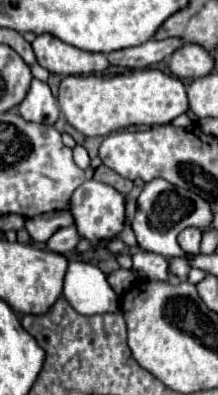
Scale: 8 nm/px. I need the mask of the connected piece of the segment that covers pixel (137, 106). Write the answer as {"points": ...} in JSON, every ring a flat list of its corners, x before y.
{"points":[[137,69,137,71,131,71,129,75,115,75,115,77,69,75,61,81,57,99,59,99,59,107,61,107,67,123,71,127,75,127,79,133,83,133,85,137,109,135,113,131,119,131,119,129,131,127,131,125,165,125,189,109,185,85,177,77,171,77,159,69]]}

